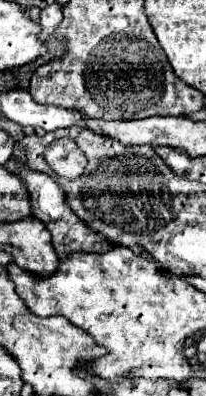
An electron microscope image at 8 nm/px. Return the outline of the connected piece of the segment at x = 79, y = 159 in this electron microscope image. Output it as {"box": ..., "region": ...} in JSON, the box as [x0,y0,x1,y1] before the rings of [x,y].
{"box":[45,138,87,180],"region":[[[59,138],[45,150],[45,160],[51,170],[67,180],[75,180],[87,166],[87,156],[73,138]]]}

